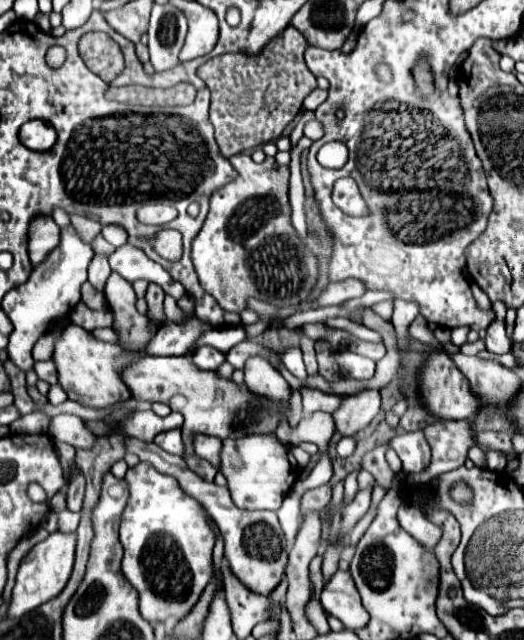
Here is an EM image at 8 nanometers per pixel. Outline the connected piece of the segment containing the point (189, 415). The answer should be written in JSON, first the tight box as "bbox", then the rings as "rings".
{"bbox":[122,355,290,455],"rings":[[[146,355],[122,371],[124,383],[130,387],[132,397],[140,401],[160,401],[170,405],[172,411],[184,415],[181,428],[186,455],[192,455],[192,435],[206,433],[218,439],[238,439],[244,435],[270,435],[276,427],[288,419],[290,405],[266,399],[248,391],[244,385],[232,379],[222,379],[216,371],[200,371],[192,361],[182,361],[180,357],[152,357]]]}

